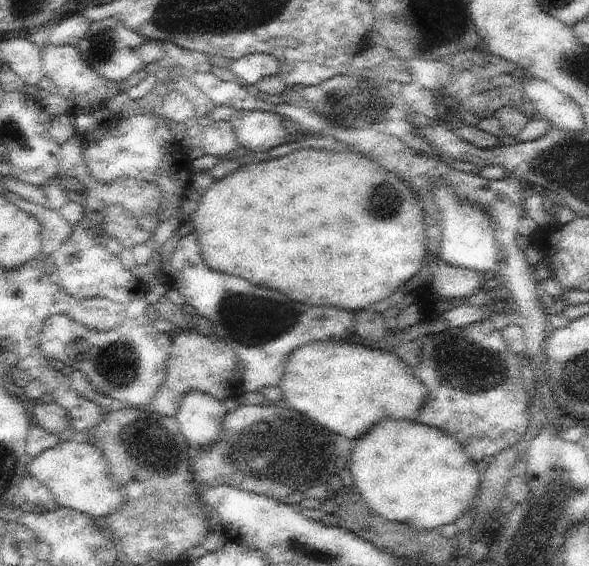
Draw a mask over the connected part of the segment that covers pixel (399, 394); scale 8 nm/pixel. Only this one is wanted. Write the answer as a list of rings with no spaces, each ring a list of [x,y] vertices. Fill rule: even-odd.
[[[329,341],[308,343],[294,351],[288,359],[286,371],[282,375],[279,388],[284,393],[282,404],[310,417],[322,427],[334,431],[336,435],[348,440],[358,441],[384,419],[406,419],[418,422],[418,413],[426,405],[428,389],[414,371],[393,352],[370,349],[348,341]]]

